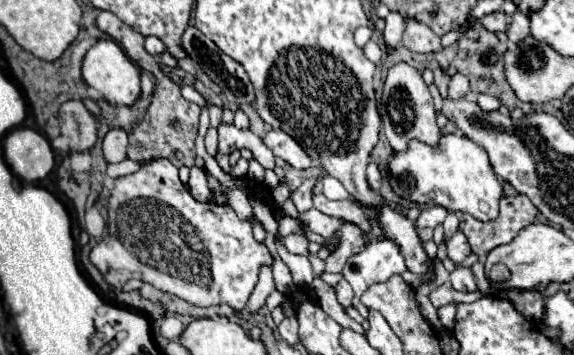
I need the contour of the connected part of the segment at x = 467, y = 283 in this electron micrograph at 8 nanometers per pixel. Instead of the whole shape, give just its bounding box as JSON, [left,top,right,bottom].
[451,266,477,292]

